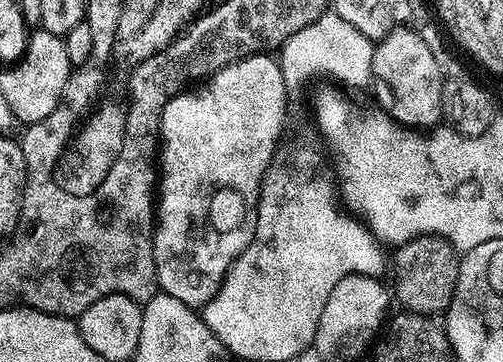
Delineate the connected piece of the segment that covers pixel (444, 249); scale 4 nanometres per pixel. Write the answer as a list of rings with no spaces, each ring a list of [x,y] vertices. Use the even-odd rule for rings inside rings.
[[[424,234],[395,250],[396,285],[392,287],[395,300],[409,313],[435,316],[445,312],[452,302],[457,283],[459,256],[457,250],[444,237]]]

